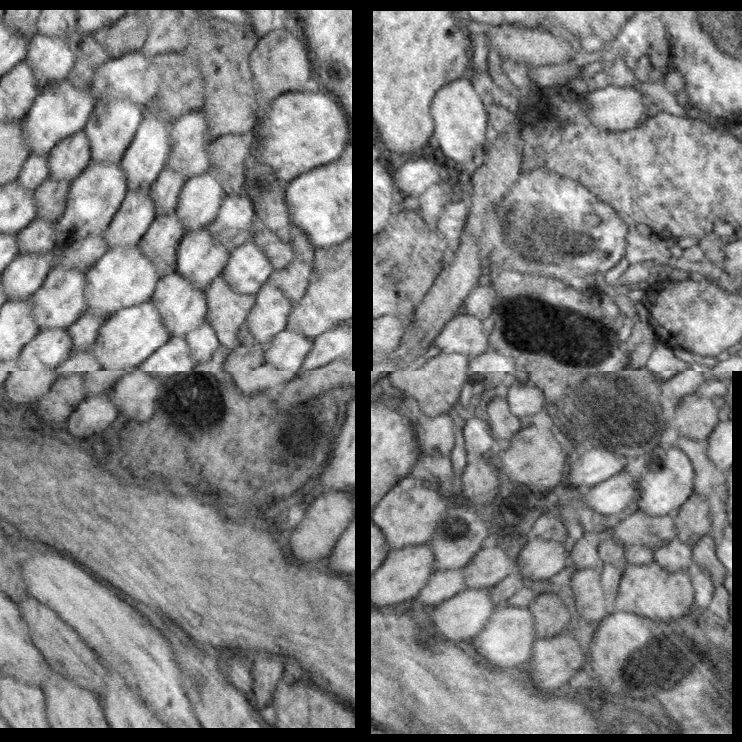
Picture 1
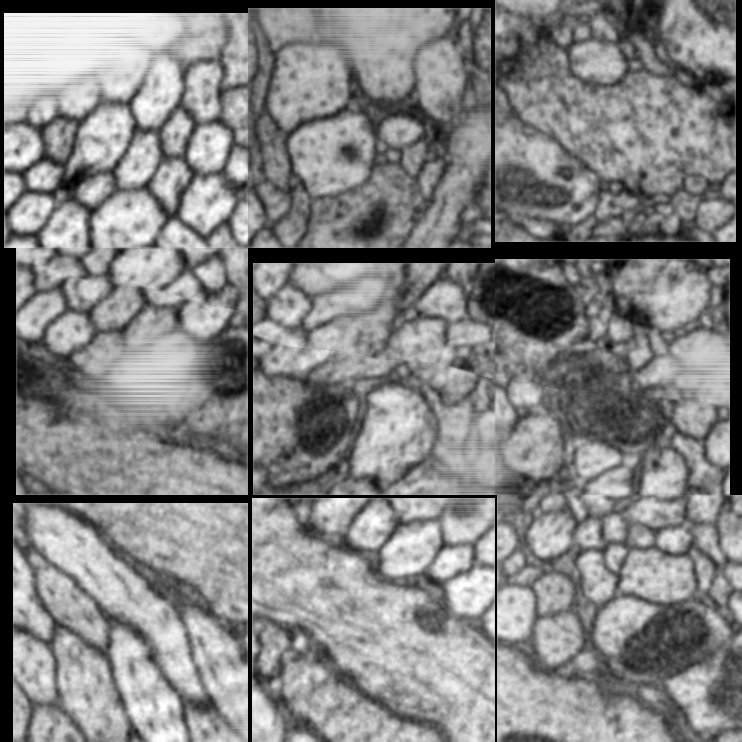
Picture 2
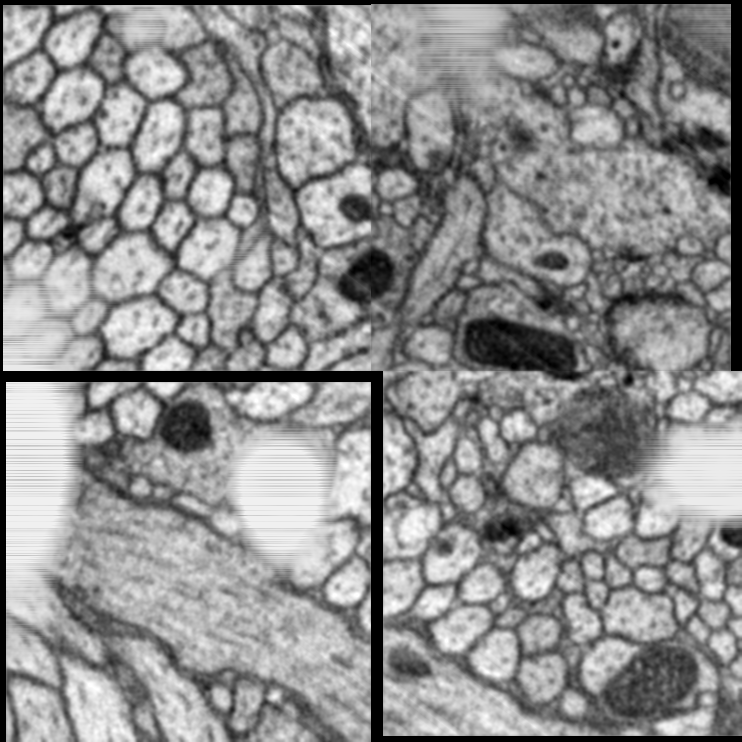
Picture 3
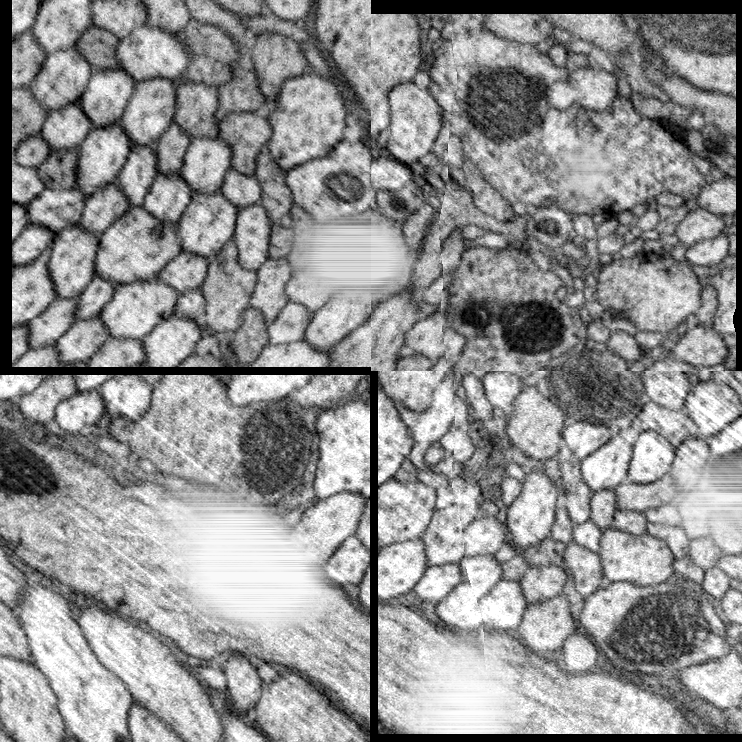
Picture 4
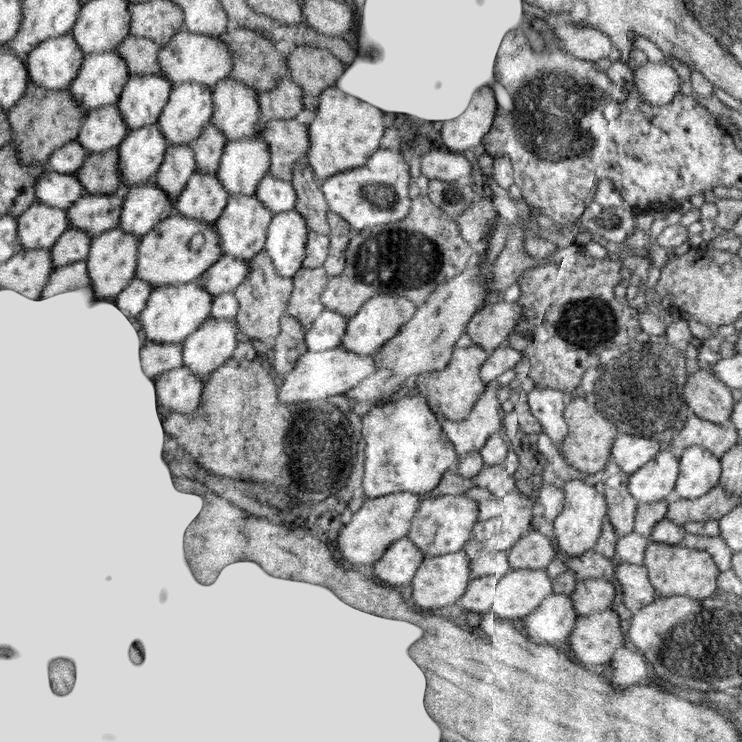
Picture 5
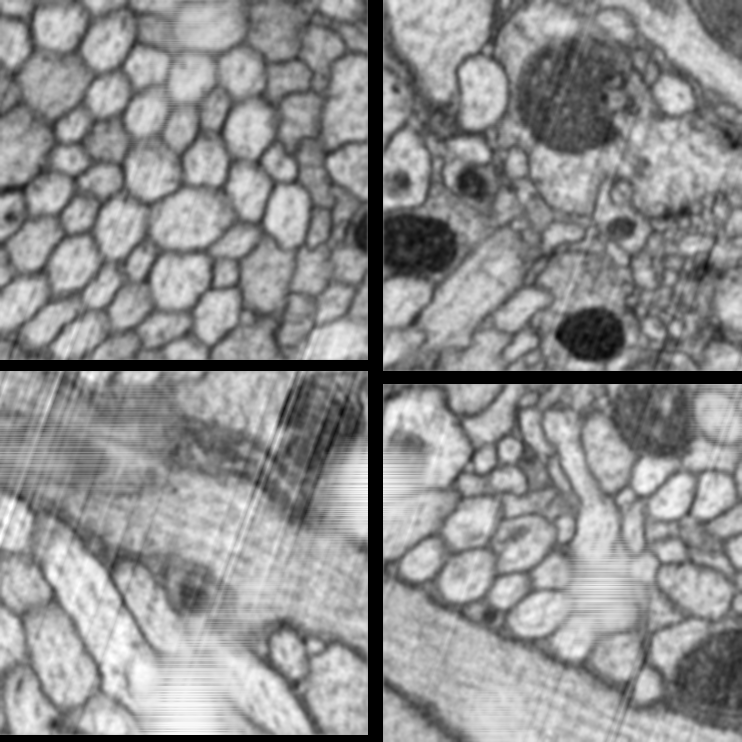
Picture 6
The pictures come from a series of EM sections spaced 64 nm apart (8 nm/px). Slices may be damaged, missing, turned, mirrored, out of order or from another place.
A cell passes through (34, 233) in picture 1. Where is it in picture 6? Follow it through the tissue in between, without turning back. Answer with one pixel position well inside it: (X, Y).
(103, 179)

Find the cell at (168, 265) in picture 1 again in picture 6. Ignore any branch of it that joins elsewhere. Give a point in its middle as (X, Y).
(207, 161)

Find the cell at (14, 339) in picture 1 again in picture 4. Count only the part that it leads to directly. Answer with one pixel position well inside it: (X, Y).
(30, 291)

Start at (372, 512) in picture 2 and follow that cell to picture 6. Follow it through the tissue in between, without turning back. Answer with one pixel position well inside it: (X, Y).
(425, 563)

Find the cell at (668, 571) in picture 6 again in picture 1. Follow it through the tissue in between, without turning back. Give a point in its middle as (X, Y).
(645, 591)

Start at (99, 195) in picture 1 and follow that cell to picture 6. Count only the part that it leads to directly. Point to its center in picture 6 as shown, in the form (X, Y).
(146, 115)

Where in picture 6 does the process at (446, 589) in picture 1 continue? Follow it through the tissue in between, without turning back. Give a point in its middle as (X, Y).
(509, 590)

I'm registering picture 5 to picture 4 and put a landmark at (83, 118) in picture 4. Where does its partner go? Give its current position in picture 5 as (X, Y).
(117, 128)

